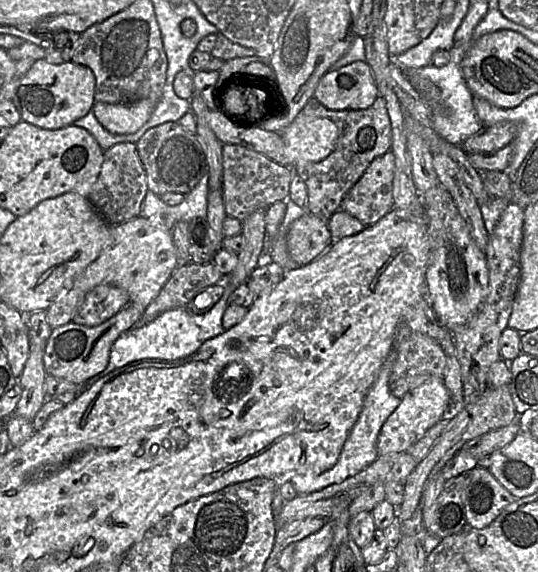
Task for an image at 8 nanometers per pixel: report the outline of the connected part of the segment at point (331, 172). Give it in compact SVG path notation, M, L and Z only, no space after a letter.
M379 96L374 104L363 110L330 110L323 106L316 98L311 98L301 111L302 115L312 118L327 118L333 121L338 129L338 138L334 151L320 162L297 161L293 170L300 175L307 186L308 199L306 209L308 212L320 216L326 220L340 208L345 194L360 180L370 164L380 156L390 151L392 146L392 126L386 101Z

